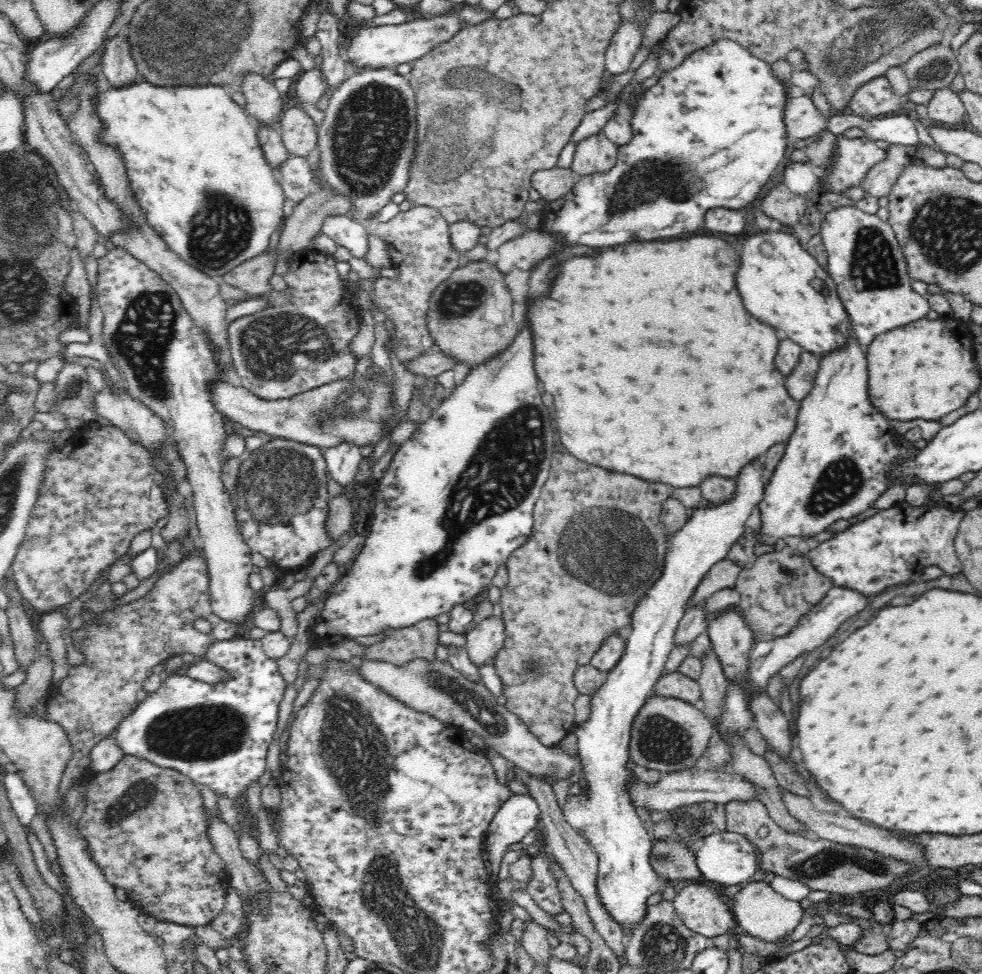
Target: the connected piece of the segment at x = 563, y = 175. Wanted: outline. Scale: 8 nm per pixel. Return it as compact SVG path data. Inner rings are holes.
M552 167L550 170L534 171L530 175L530 187L537 190L546 200L560 198L574 188L575 175L569 168Z

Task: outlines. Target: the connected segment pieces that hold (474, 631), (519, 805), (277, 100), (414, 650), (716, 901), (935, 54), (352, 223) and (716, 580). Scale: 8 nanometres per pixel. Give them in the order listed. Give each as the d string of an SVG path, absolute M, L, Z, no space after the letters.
M490 615L467 631L464 647L474 665L493 662L505 641L505 626L503 617Z
M510 793L494 813L482 854L486 872L493 880L498 876L503 852L510 844L520 842L540 821L539 808L528 793Z
M244 72L238 90L246 97L245 108L254 121L272 126L279 122L283 108L282 95L270 78L256 72Z
M435 619L420 621L414 626L382 632L384 639L364 647L361 658L387 660L402 666L415 658L436 659L438 634L443 629Z
M688 885L672 901L685 927L709 940L736 926L735 914L726 906L726 900L706 885Z
M940 42L914 54L901 68L909 79L910 88L933 91L938 87L950 87L960 64L957 52Z
M351 214L324 215L321 230L340 246L346 247L355 258L365 258L368 253L368 232L365 223Z
M720 560L708 570L704 580L694 590L694 594L692 594L692 598L690 598L690 602L686 607L706 602L713 594L725 588L734 588L740 571L740 566L734 560Z

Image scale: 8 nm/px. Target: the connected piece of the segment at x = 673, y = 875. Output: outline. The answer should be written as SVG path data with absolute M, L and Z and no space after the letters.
M671 838L654 840L651 865L666 880L696 880L702 874L695 862L694 850Z

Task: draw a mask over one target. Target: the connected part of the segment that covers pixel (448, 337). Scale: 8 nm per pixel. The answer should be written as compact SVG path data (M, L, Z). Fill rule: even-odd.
M485 261L454 269L429 298L426 325L433 344L444 356L470 370L496 358L514 342L516 324L512 320L512 300L503 285L504 274Z

